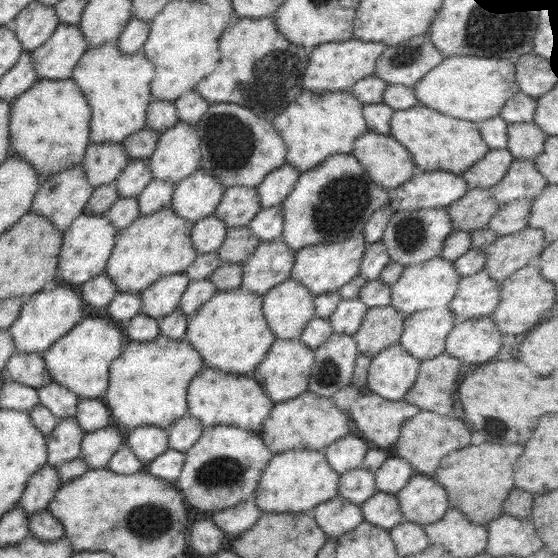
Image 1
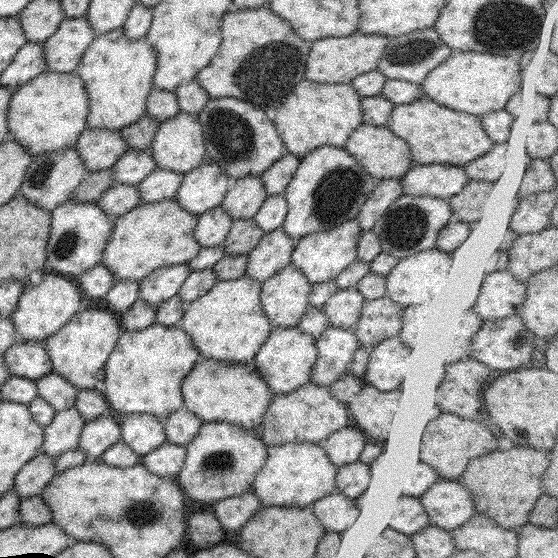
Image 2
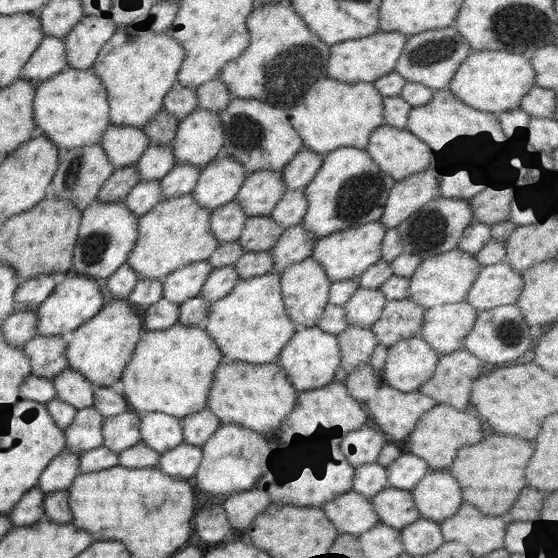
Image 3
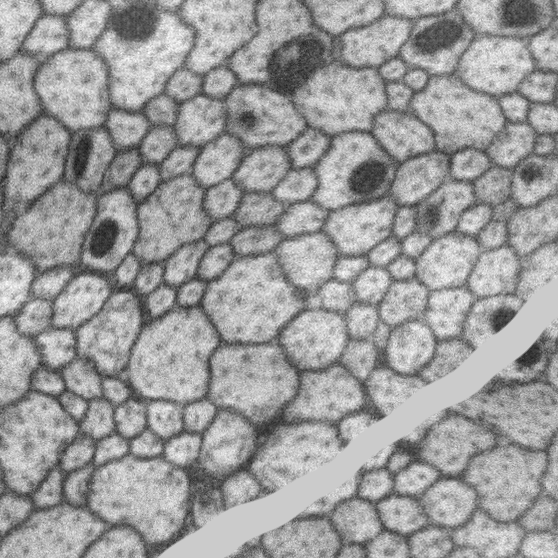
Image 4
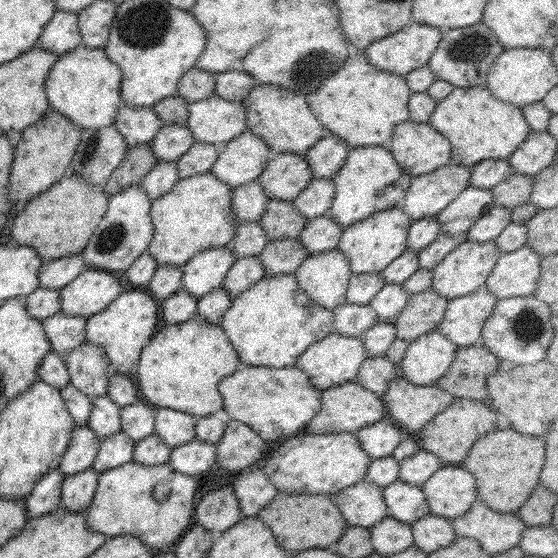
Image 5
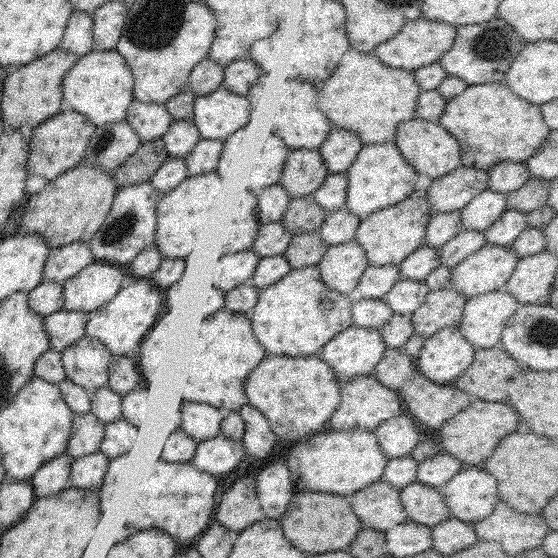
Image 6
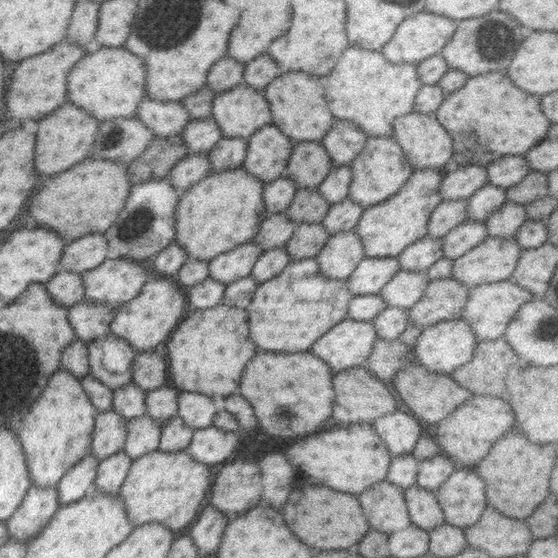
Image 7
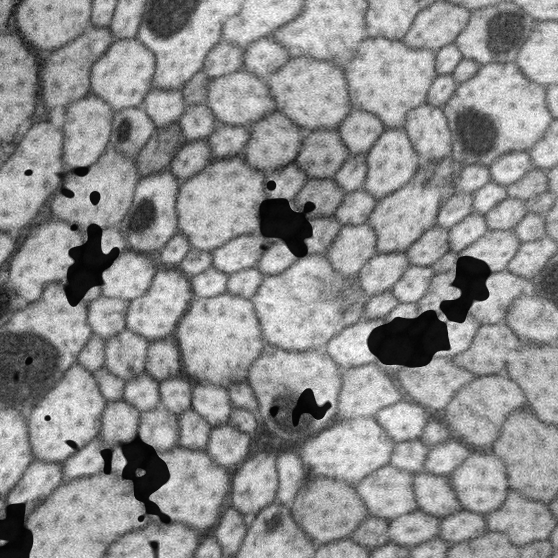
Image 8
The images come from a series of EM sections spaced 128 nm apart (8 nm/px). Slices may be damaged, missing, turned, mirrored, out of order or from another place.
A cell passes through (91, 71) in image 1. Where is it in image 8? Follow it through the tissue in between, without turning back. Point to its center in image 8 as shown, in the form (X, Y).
(181, 19)

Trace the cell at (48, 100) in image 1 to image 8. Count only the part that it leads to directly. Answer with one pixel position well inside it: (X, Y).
(126, 73)

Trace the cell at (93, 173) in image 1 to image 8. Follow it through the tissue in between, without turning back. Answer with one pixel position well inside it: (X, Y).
(163, 107)

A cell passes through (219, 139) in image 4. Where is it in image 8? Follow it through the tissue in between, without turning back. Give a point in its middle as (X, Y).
(275, 140)

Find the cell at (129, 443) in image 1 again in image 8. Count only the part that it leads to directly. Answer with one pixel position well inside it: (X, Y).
(213, 405)

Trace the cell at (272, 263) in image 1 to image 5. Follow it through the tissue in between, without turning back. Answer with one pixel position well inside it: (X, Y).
(322, 234)

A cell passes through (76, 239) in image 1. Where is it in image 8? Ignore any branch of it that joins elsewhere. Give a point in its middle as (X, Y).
(152, 220)

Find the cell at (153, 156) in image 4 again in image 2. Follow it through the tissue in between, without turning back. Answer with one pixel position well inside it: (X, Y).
(134, 165)

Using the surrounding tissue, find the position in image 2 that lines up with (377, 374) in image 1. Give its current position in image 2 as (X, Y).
(367, 370)

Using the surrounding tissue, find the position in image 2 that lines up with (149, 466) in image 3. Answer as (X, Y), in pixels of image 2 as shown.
(139, 462)

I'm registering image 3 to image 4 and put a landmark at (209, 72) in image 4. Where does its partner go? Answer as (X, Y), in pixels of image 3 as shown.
(214, 80)

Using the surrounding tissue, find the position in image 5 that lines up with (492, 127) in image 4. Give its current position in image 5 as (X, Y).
(503, 139)

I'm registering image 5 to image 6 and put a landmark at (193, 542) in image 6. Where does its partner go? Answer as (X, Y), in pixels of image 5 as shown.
(177, 540)

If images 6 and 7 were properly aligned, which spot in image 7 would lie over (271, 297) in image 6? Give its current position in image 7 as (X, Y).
(257, 296)

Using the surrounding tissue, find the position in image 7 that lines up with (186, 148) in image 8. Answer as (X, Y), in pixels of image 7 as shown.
(198, 151)

